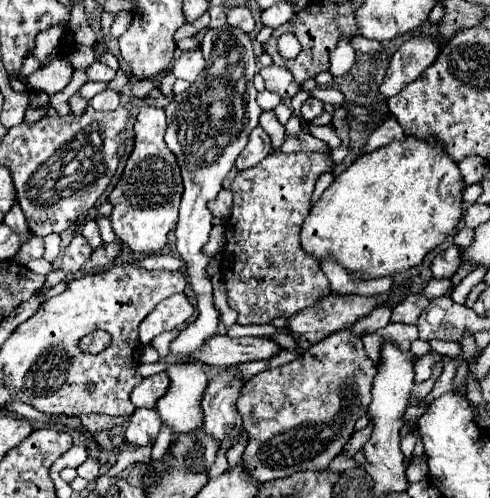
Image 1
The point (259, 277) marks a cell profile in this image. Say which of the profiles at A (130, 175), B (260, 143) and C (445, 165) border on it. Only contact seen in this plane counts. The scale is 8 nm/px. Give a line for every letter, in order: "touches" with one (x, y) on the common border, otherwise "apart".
A: apart
B: touches (255, 164)
C: touches (300, 239)

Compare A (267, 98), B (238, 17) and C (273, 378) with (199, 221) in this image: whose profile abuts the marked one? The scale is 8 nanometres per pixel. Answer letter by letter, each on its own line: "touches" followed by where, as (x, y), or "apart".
A: touches (257, 102)
B: touches (237, 28)
C: apart

